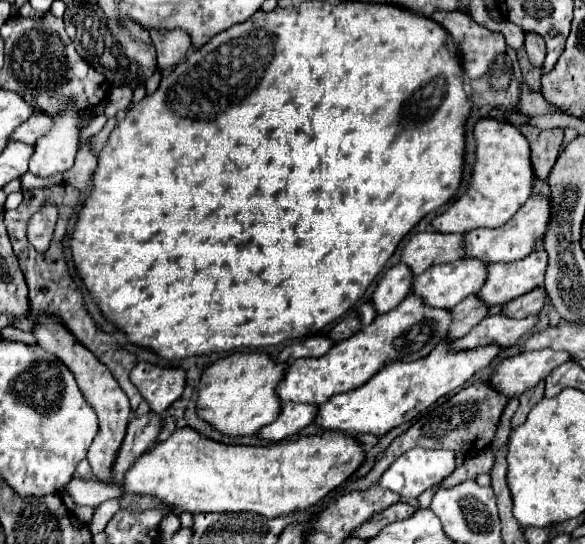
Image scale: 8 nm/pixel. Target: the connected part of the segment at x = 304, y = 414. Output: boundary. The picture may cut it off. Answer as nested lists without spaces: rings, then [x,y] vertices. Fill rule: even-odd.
[[[282,404],[280,416],[272,424],[260,428],[256,436],[266,442],[282,442],[296,436],[300,430],[312,424],[312,412],[316,412],[316,408],[318,406],[314,404]]]

